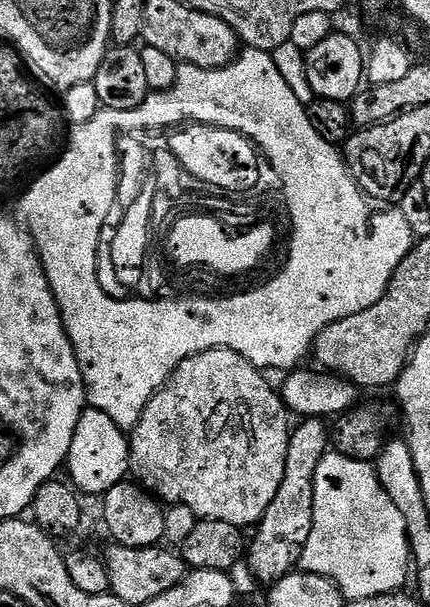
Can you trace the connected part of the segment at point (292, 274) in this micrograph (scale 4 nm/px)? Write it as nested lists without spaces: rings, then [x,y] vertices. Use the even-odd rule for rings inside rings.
[[[288,41],[278,46],[273,53],[248,48],[241,51],[236,59],[224,68],[199,68],[193,64],[180,64],[176,84],[163,92],[153,91],[146,98],[146,102],[142,102],[142,106],[134,110],[110,110],[101,107],[90,121],[75,125],[70,132],[68,160],[64,160],[64,164],[60,164],[60,168],[51,171],[49,176],[44,176],[40,184],[33,181],[36,192],[19,197],[21,212],[19,215],[28,231],[31,232],[36,248],[40,251],[40,260],[44,263],[68,337],[80,363],[87,403],[105,412],[109,418],[114,418],[119,428],[125,430],[135,428],[146,406],[152,401],[154,393],[159,388],[163,388],[164,383],[176,373],[177,366],[192,356],[198,355],[199,352],[225,348],[242,354],[242,358],[246,358],[255,368],[261,370],[295,369],[301,363],[299,360],[307,352],[309,355],[313,351],[316,335],[322,329],[350,314],[358,314],[377,304],[386,294],[394,270],[398,270],[398,266],[410,254],[414,243],[411,222],[400,212],[380,212],[373,220],[368,220],[372,216],[371,206],[373,205],[369,197],[365,196],[356,177],[353,176],[341,149],[326,138],[322,138],[322,134],[318,134],[318,130],[312,125],[312,118],[306,106],[311,105],[316,95],[309,86],[305,68],[306,60],[306,54],[301,48],[295,46],[292,41]],[[216,124],[232,124],[232,128],[244,128],[244,133],[252,132],[252,136],[256,136],[256,140],[260,140],[260,144],[268,148],[270,162],[278,162],[278,174],[284,183],[286,203],[292,215],[294,234],[290,238],[290,243],[294,254],[290,257],[289,265],[285,273],[281,274],[280,280],[272,282],[270,288],[256,292],[256,295],[239,295],[238,298],[232,298],[232,292],[240,288],[240,284],[236,284],[240,276],[256,276],[252,268],[256,268],[256,264],[260,264],[260,260],[268,256],[268,244],[272,244],[272,232],[268,232],[268,228],[256,228],[256,232],[248,232],[248,236],[232,236],[232,232],[224,232],[224,224],[220,224],[220,220],[228,220],[228,200],[224,200],[224,188],[228,188],[228,160],[236,160],[232,152],[240,152],[240,148],[244,148],[244,140],[240,140],[236,132],[216,132]],[[108,204],[112,206],[110,216],[116,220],[116,224],[108,226],[110,228],[108,236],[98,238],[98,258],[96,258],[96,232],[100,232],[100,220],[104,220],[104,212],[108,212]],[[100,290],[110,298],[112,294],[136,294],[136,300],[133,304],[112,304],[112,300],[104,300],[104,296],[100,296]]]

